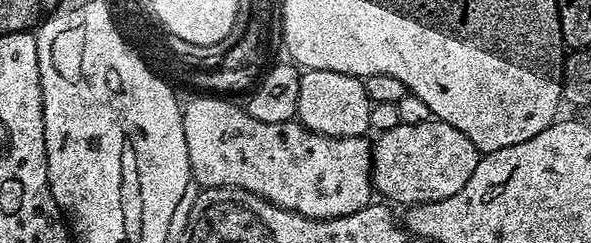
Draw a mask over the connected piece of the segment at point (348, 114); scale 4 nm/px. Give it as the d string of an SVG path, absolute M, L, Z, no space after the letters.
M329 69L304 70L299 76L301 90L295 114L298 122L311 131L331 137L366 136L371 131L369 113L371 98L365 93L363 79L358 75L333 73Z

